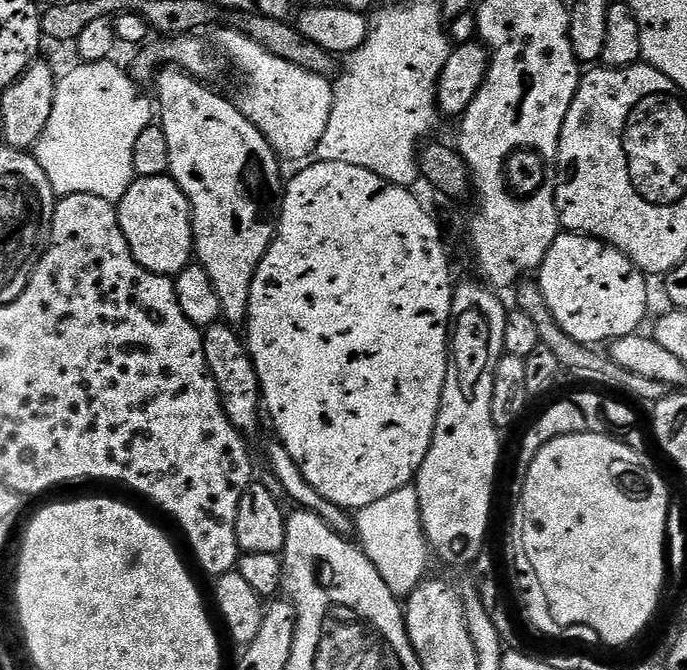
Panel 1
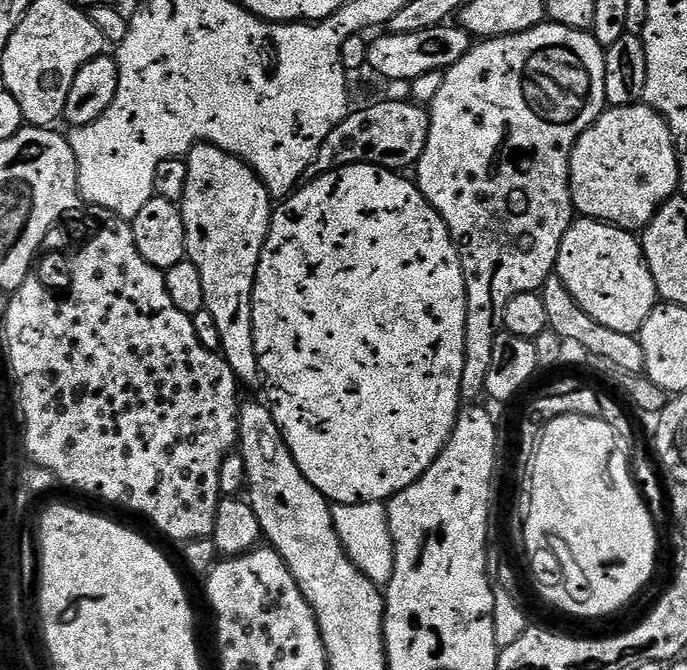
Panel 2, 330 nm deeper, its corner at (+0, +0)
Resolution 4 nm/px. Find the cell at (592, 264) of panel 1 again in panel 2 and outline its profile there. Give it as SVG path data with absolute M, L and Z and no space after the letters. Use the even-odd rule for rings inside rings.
M573 219L560 243L555 275L559 276L566 290L574 294L578 306L582 306L582 310L594 318L594 322L602 322L602 326L610 326L610 330L618 330L618 334L636 336L658 303L656 283L644 260L641 241L633 233L616 228L613 224L603 224L601 220Z

